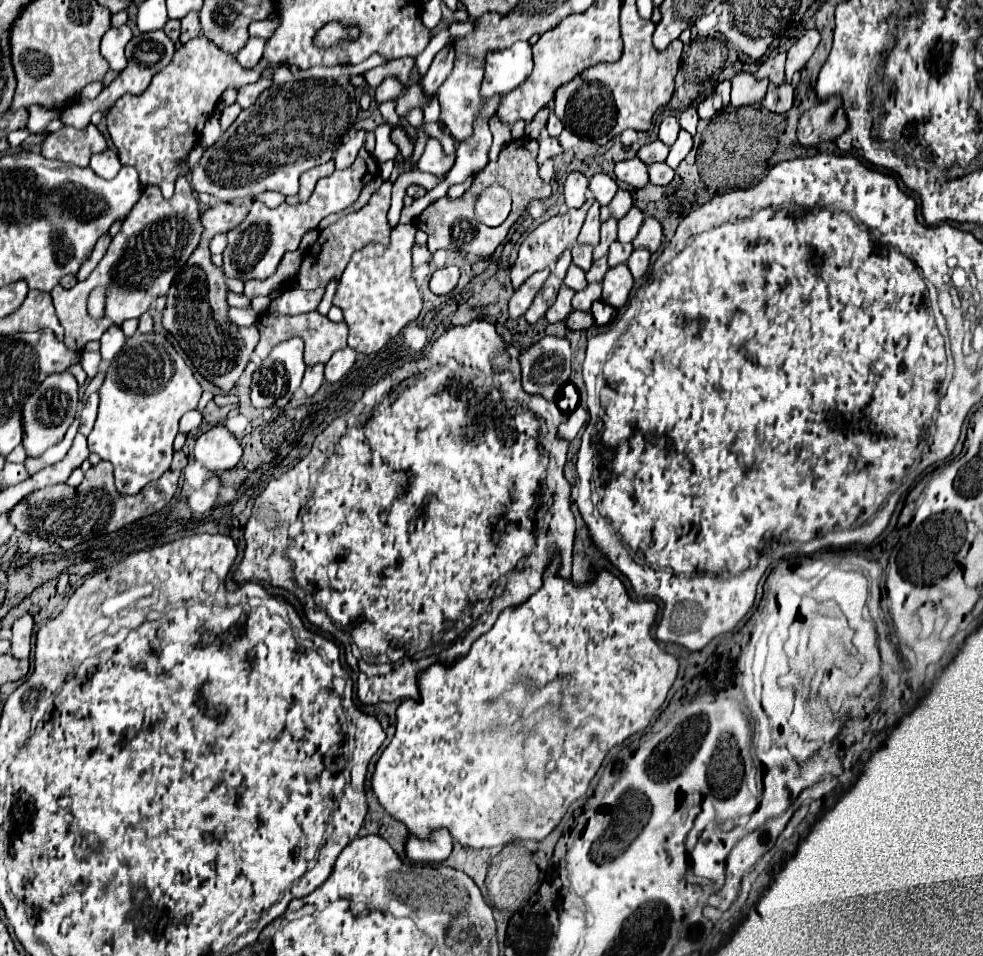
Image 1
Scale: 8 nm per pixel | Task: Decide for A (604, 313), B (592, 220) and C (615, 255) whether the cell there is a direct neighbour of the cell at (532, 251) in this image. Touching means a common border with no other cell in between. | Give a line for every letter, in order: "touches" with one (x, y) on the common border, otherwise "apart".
A: apart
B: touches (585, 218)
C: apart

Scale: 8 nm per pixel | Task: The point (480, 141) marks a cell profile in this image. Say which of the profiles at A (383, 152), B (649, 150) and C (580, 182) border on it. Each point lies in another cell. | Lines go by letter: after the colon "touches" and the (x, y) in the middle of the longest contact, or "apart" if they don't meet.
A: apart
B: apart
C: apart

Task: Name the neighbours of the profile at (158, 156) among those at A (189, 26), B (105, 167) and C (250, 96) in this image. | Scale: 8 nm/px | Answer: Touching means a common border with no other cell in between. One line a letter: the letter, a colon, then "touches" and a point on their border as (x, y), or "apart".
A: touches (191, 38)
B: touches (118, 157)
C: touches (248, 83)

